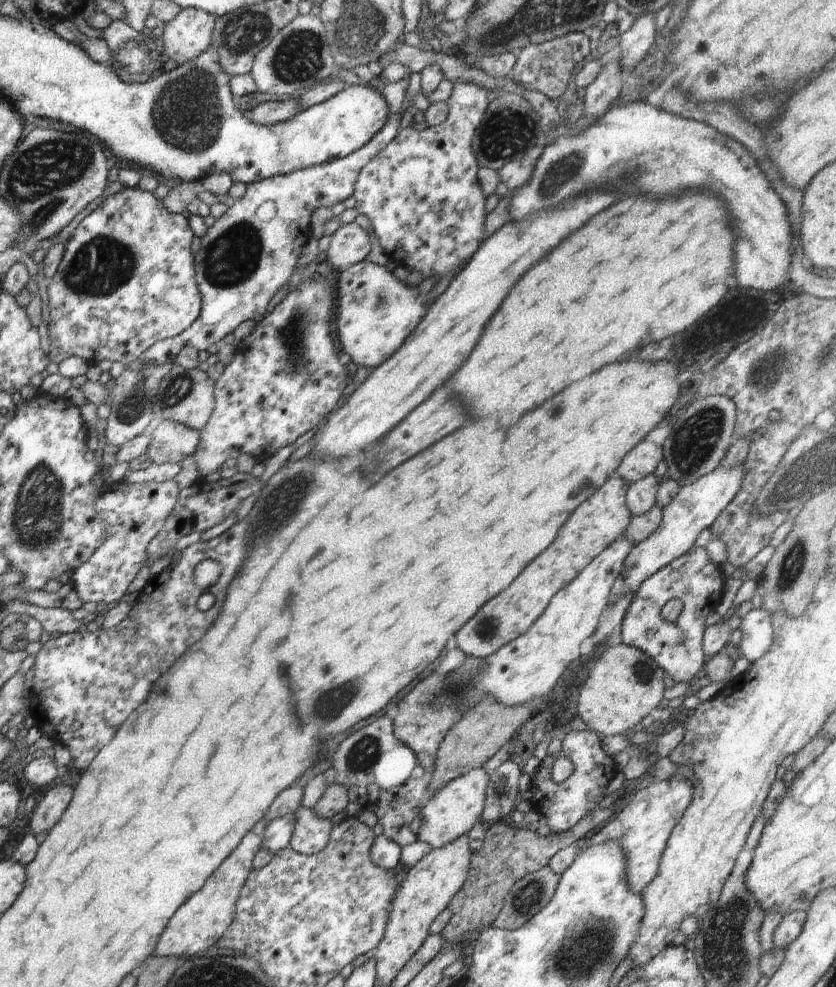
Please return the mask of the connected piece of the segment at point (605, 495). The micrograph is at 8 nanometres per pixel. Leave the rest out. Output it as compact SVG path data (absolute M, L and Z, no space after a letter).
M620 476L608 477L608 480L568 517L546 552L532 560L508 588L488 600L456 632L457 647L466 656L487 657L516 637L522 636L535 620L542 616L550 599L561 588L567 587L592 559L625 534L632 517L625 501L630 485L629 481Z

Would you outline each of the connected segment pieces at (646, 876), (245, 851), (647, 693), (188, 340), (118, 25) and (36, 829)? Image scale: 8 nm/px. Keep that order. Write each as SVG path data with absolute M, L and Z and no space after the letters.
M671 777L661 782L653 781L647 788L637 792L630 804L612 822L608 822L583 844L582 850L606 841L617 841L625 857L625 882L633 894L640 895L657 876L664 848L672 830L688 809L692 794L686 780Z
M262 818L254 828L244 836L238 847L218 866L218 869L206 880L206 883L196 894L192 894L176 910L172 919L166 924L164 932L154 948L154 956L158 958L178 958L178 956L194 956L200 952L206 952L210 946L214 946L222 939L224 932L234 920L236 902L240 896L242 886L246 884L252 870L253 860L262 846L264 830L269 824L266 818Z
M613 641L592 660L588 675L580 685L577 717L583 719L596 734L621 735L657 710L666 689L664 671L639 648Z
M404 78L382 88L382 98L386 100L386 104L390 108L388 120L386 120L384 128L374 136L374 139L359 150L352 152L345 158L330 160L319 166L294 170L290 174L258 180L258 182L252 182L246 186L246 195L238 199L231 208L228 208L220 218L216 219L211 228L207 228L208 232L205 236L202 236L202 244L200 244L198 252L193 254L195 280L202 300L198 320L175 338L156 342L154 346L140 356L140 362L144 362L144 364L152 364L152 362L154 364L156 362L166 364L170 360L174 361L184 346L196 348L198 353L202 350L207 351L212 344L218 344L219 341L222 341L224 336L234 334L242 325L242 322L253 320L256 316L267 313L268 304L270 304L272 297L284 284L291 280L302 250L312 237L310 230L312 214L319 207L330 208L353 196L355 182L358 180L362 168L396 138L398 131L401 129L401 114L398 110L404 107L405 92L408 86L409 84Z
M112 21L103 40L112 54L112 70L126 84L147 82L163 60L153 36L133 30L124 21Z
M60 783L38 797L37 805L27 817L26 823L34 834L48 832L60 822L73 798L73 788Z

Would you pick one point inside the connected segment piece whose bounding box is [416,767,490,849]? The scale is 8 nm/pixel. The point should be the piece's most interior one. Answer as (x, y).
(453, 812)

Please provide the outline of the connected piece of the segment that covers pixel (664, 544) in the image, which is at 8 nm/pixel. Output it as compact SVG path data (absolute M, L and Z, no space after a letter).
M743 464L729 471L718 467L710 474L699 478L692 485L680 487L674 500L663 508L660 526L646 540L635 544L628 553L623 564L623 571L620 572L612 587L606 610L626 593L635 595L639 586L649 576L692 549L698 535L703 530L709 529L720 512L732 502L740 490L744 475Z

